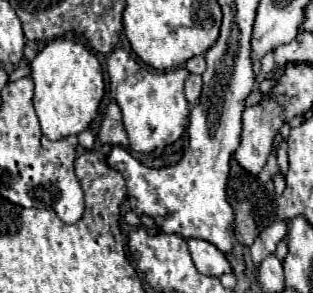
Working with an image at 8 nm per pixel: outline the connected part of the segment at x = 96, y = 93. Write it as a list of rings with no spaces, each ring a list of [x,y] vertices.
[[[70,39],[50,41],[30,63],[30,77],[34,81],[34,107],[42,133],[48,139],[58,141],[68,135],[78,135],[96,119],[104,97],[104,77],[96,55],[86,45]]]

